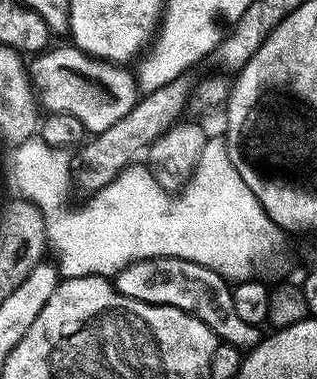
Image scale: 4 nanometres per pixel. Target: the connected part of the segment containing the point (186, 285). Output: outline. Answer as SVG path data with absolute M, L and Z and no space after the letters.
M157 256L147 260L137 260L124 266L124 270L120 270L112 277L112 283L117 292L128 298L136 298L136 302L172 306L176 310L184 310L188 314L200 318L200 322L204 322L204 326L208 326L208 330L212 330L212 334L218 337L221 343L249 350L255 348L264 335L263 329L259 325L249 324L238 317L236 306L232 306L231 281L224 279L220 274L216 274L216 270L212 270L208 266L200 266L196 262L188 262L184 258L176 258L175 256Z

